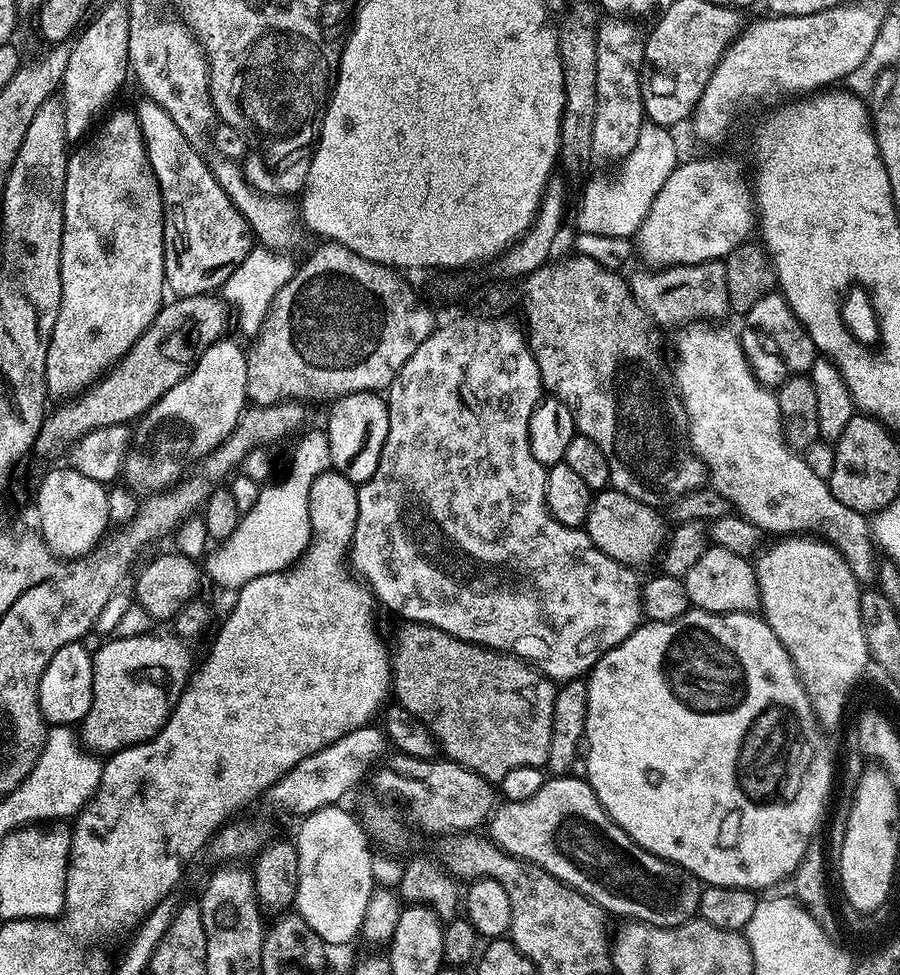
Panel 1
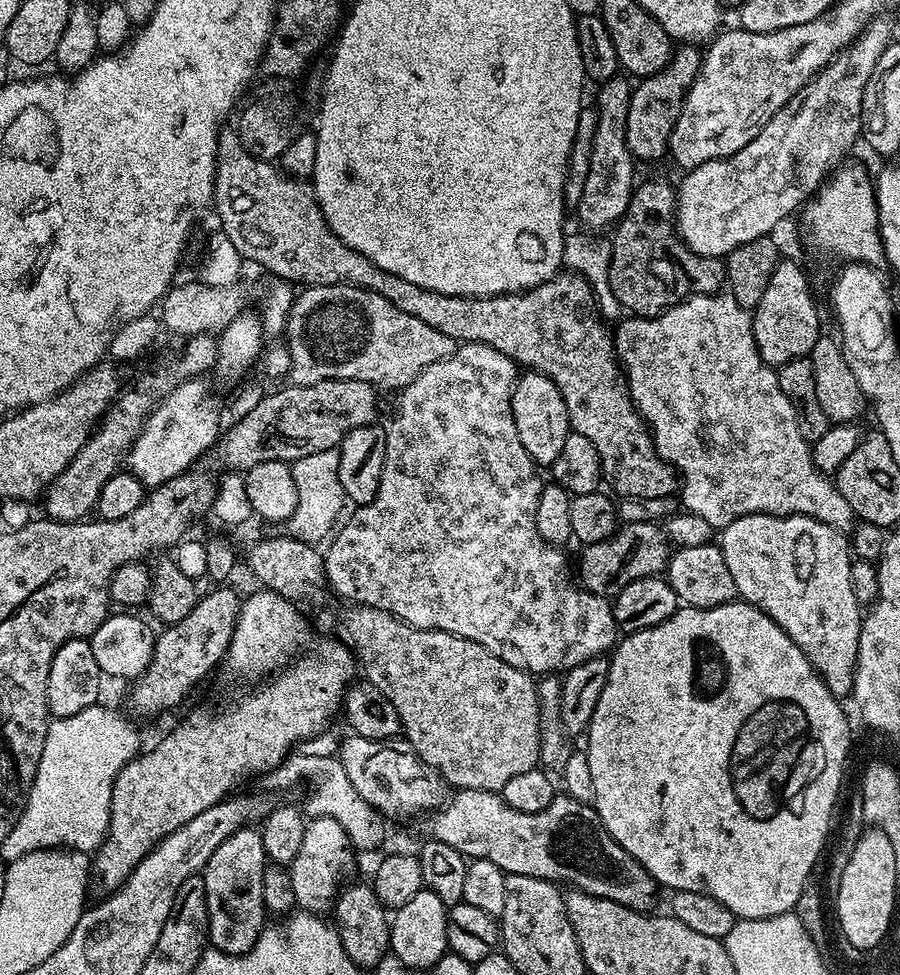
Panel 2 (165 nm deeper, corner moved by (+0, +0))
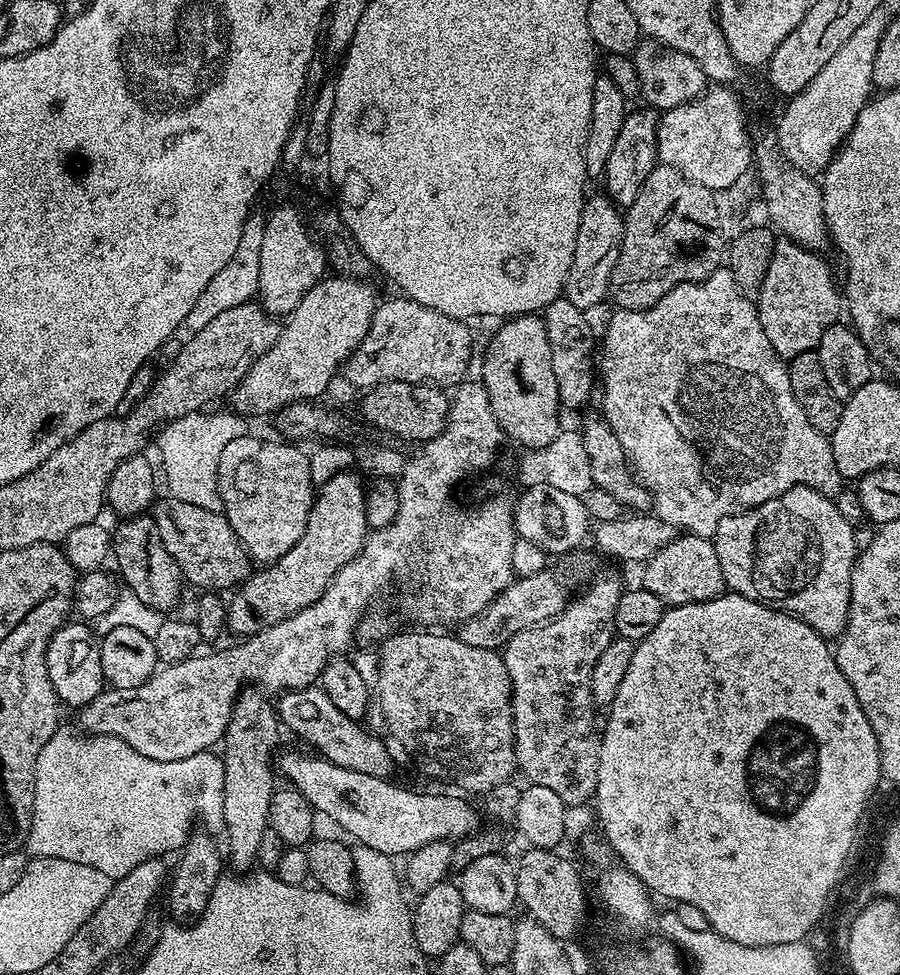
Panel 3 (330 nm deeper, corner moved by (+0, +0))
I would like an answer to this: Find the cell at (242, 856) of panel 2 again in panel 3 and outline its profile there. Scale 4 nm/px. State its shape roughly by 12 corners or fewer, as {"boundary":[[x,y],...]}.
{"boundary":[[248,686],[222,741],[226,860],[256,864],[281,725]]}

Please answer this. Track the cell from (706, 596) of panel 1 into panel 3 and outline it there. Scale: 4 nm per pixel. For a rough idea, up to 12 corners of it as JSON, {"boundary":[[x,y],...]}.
{"boundary":[[677,535],[643,561],[665,606],[726,592],[716,545]]}

